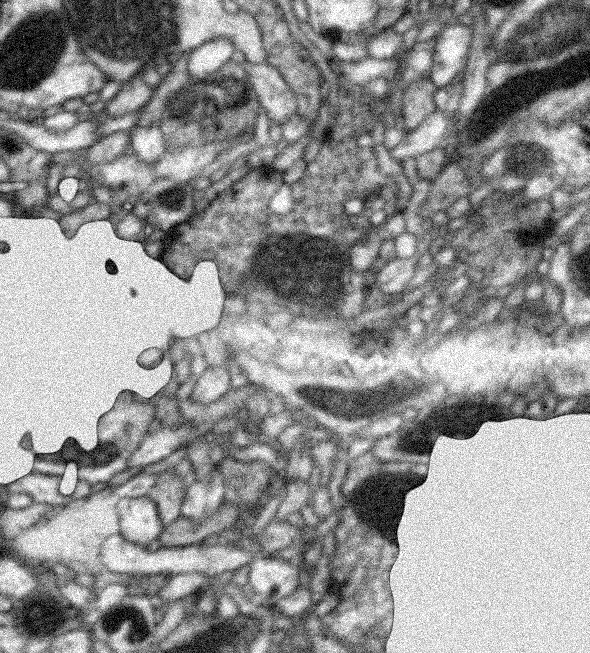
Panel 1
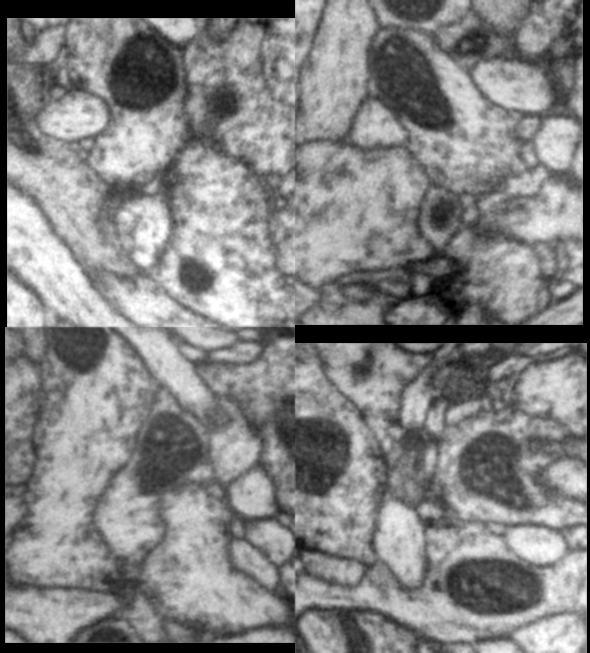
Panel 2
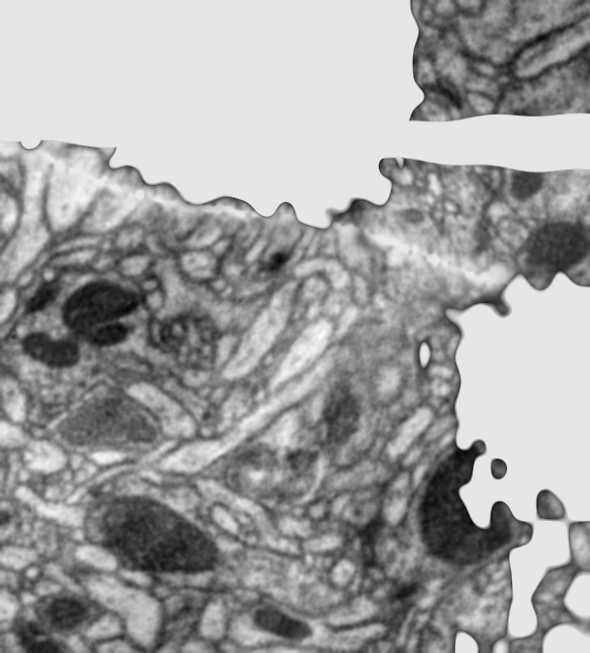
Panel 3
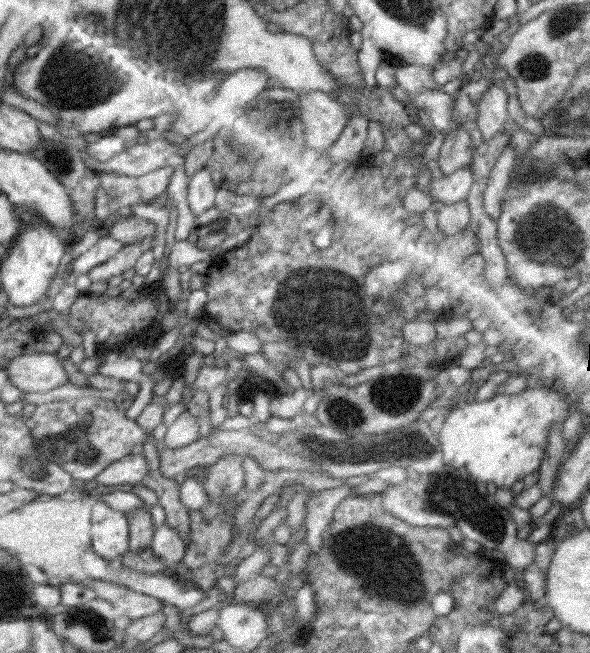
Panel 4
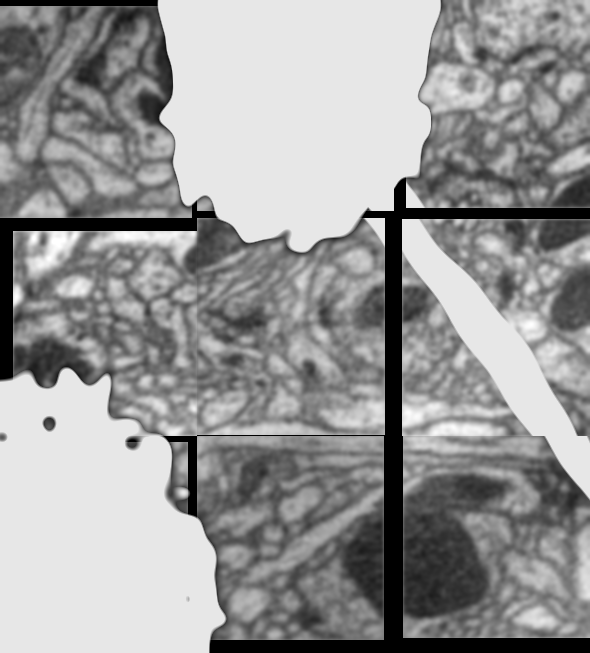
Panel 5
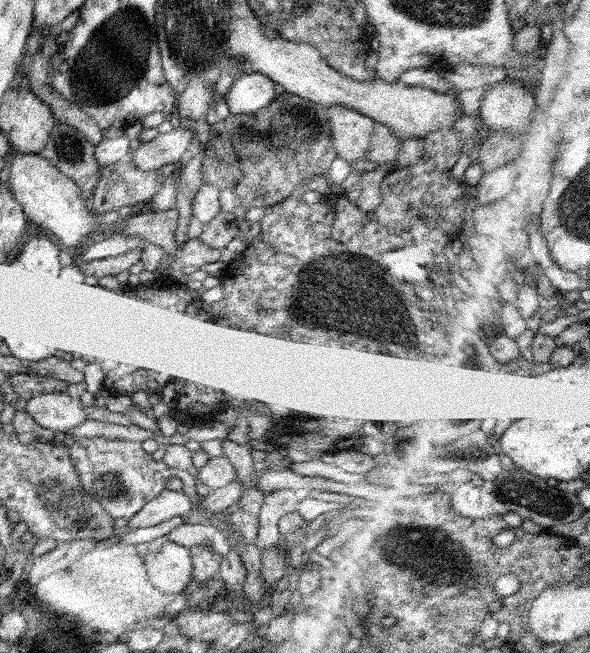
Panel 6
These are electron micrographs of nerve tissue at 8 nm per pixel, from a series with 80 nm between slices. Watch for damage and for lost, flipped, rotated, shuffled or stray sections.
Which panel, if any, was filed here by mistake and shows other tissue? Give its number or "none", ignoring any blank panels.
2

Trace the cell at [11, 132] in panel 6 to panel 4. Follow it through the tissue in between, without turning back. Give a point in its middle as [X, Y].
[14, 129]

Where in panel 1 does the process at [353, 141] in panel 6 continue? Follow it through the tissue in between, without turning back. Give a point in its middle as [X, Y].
[278, 99]

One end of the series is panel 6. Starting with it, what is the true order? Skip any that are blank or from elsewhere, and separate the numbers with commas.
6, 4, 1, 5, 3

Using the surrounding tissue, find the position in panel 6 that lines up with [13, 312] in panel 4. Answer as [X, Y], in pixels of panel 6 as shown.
[22, 361]

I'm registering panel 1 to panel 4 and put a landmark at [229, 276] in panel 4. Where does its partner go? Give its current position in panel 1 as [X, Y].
[188, 244]

